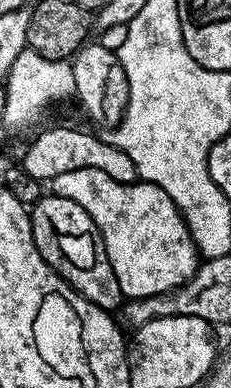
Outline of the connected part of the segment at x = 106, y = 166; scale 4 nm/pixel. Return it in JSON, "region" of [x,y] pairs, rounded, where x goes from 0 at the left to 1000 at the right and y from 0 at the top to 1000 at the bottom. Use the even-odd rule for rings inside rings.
{"region":[[[216,330],[182,340],[113,381],[113,412],[104,410],[113,446],[139,459],[212,469],[242,459],[242,448],[294,448],[294,438],[346,438],[394,433],[398,438],[450,438],[468,459],[502,459],[524,474],[571,474],[602,461],[589,428],[537,387],[476,369],[472,358],[403,351],[390,340],[351,340],[338,330]]]}

